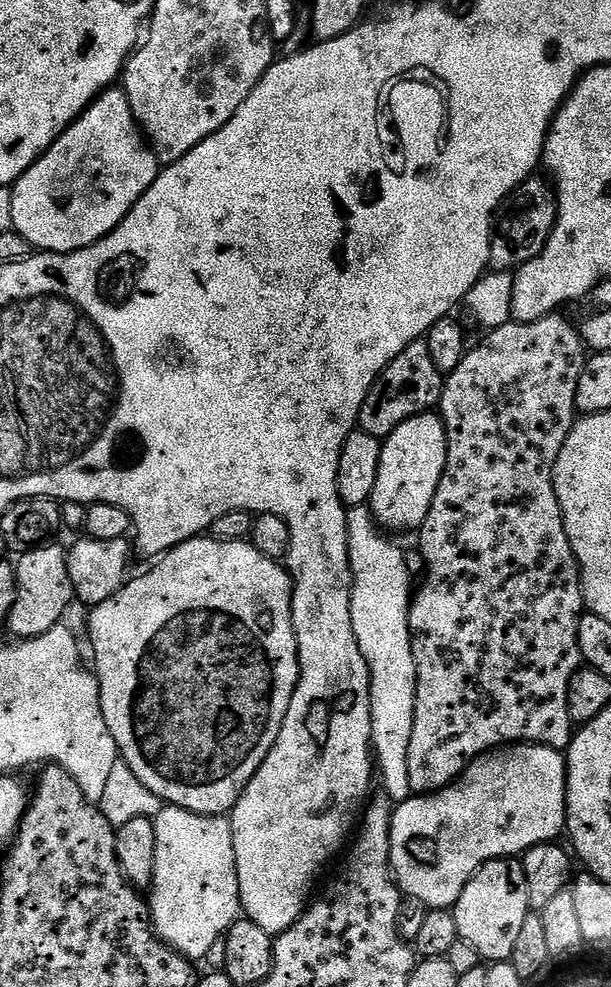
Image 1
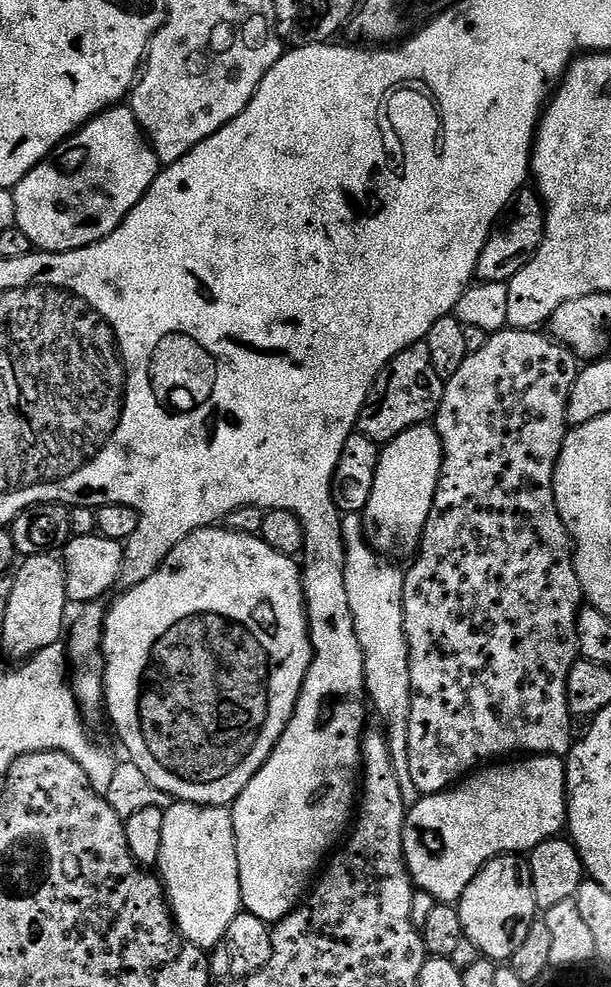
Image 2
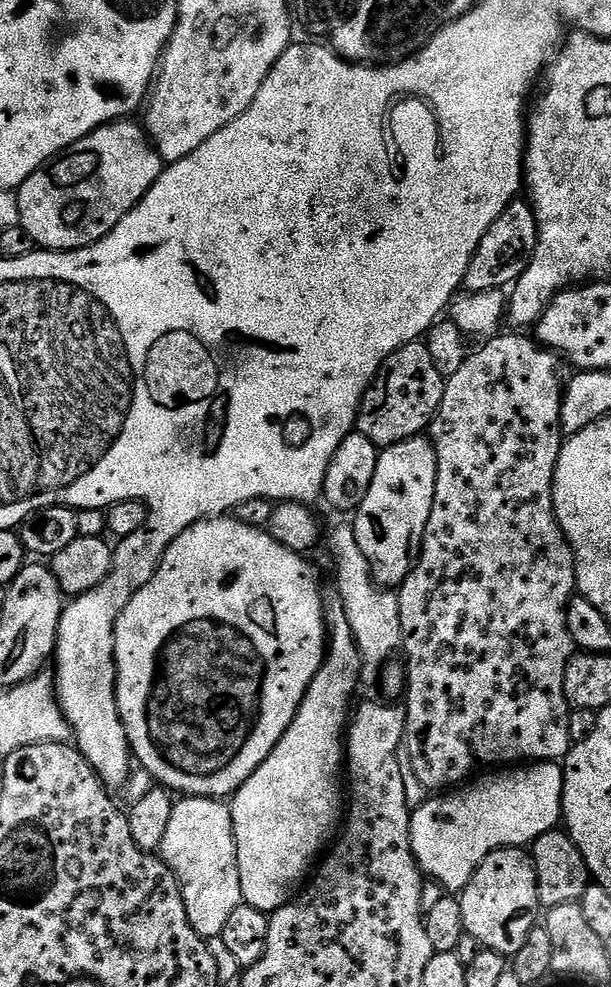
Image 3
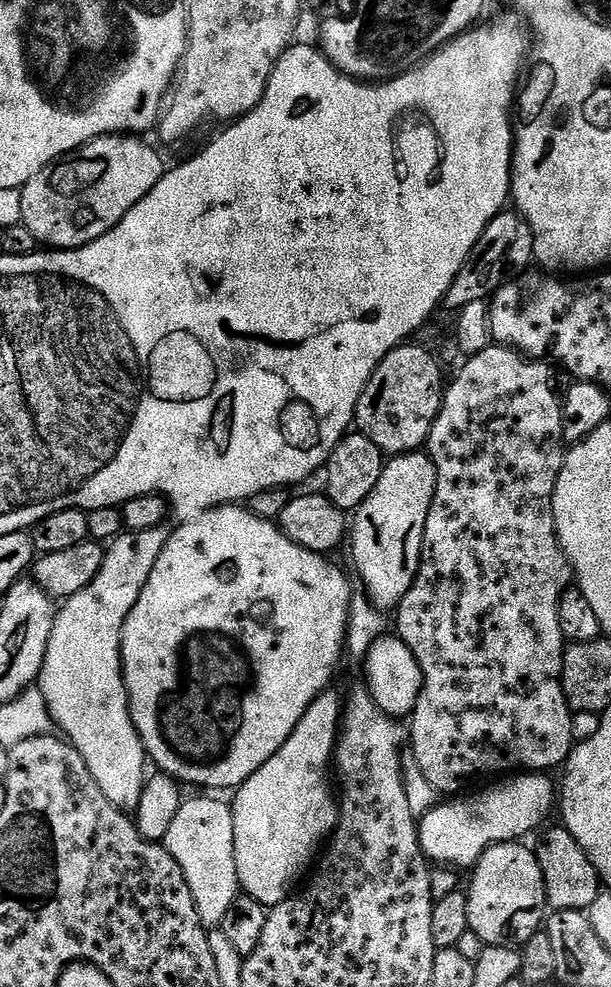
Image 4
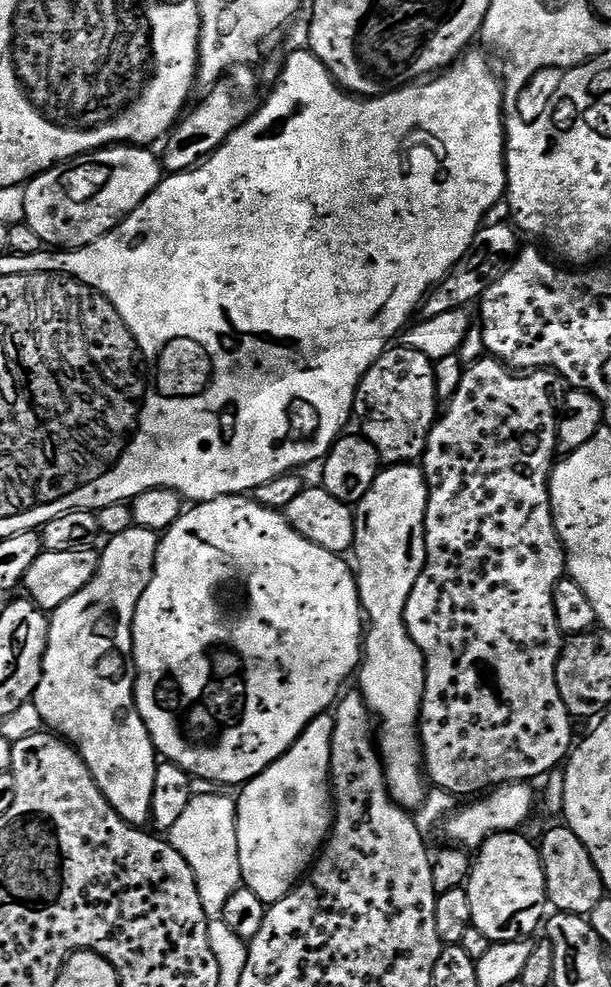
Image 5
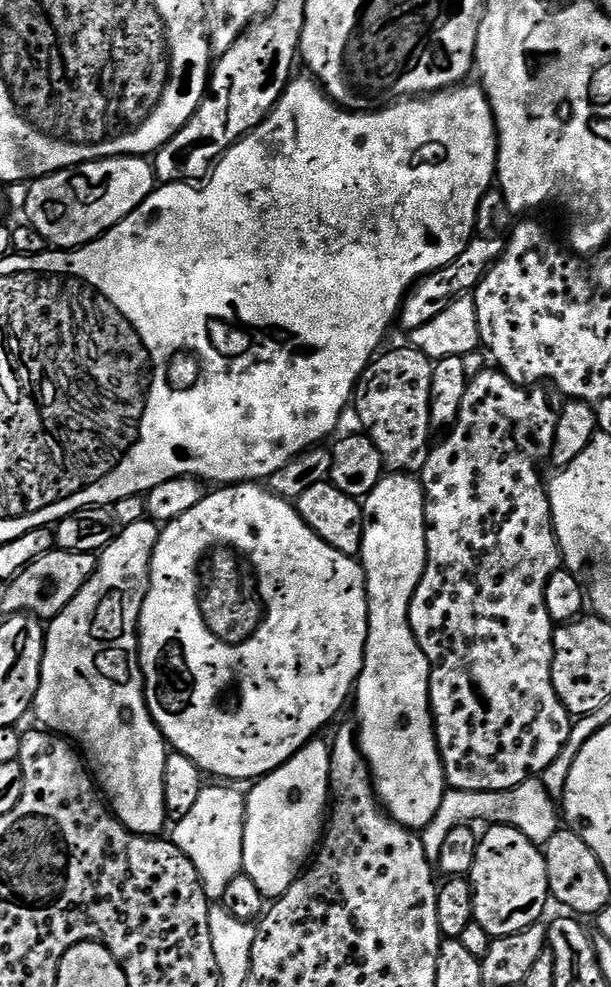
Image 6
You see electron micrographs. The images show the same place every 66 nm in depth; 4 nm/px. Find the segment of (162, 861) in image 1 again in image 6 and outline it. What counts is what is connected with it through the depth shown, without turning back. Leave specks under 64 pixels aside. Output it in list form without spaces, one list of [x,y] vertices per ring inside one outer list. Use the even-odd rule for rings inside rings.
[[[216,782],[213,786],[204,787],[198,794],[198,802],[194,802],[190,814],[186,818],[175,821],[176,829],[170,833],[172,843],[194,862],[194,870],[198,870],[198,878],[204,883],[204,892],[207,894],[209,901],[223,901],[226,894],[226,886],[244,871],[244,859],[242,858],[242,842],[244,841],[244,806],[246,796],[243,791],[239,792],[239,787],[225,786],[223,783]]]

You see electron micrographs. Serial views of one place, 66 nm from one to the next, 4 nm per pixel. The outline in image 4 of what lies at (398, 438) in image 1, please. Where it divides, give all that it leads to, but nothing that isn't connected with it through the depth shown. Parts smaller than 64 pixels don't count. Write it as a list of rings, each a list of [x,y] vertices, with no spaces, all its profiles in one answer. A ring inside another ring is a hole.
[[[421,450],[418,452],[407,452],[405,456],[391,457],[385,463],[382,470],[382,478],[378,478],[378,486],[374,486],[374,490],[366,498],[366,502],[362,502],[362,506],[356,509],[350,520],[350,544],[352,540],[352,556],[356,559],[356,572],[364,579],[363,591],[366,593],[369,600],[381,610],[395,609],[402,602],[402,598],[410,590],[410,586],[416,580],[416,575],[420,569],[420,559],[424,557],[424,527],[426,526],[426,518],[430,514],[430,506],[434,498],[434,490],[436,489],[436,467],[431,456],[427,451]]]

